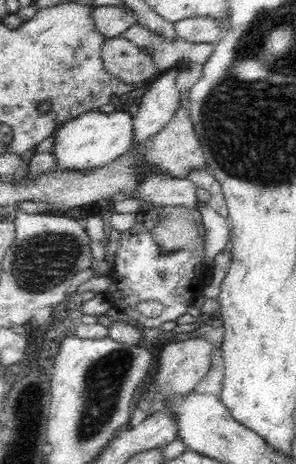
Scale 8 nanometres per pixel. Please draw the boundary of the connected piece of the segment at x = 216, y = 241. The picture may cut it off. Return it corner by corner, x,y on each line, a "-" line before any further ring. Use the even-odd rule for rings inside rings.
209,202
195,203
204,223
204,257
206,262
212,262
217,253
225,249
225,243
229,241
231,233
227,220
221,217
209,204

